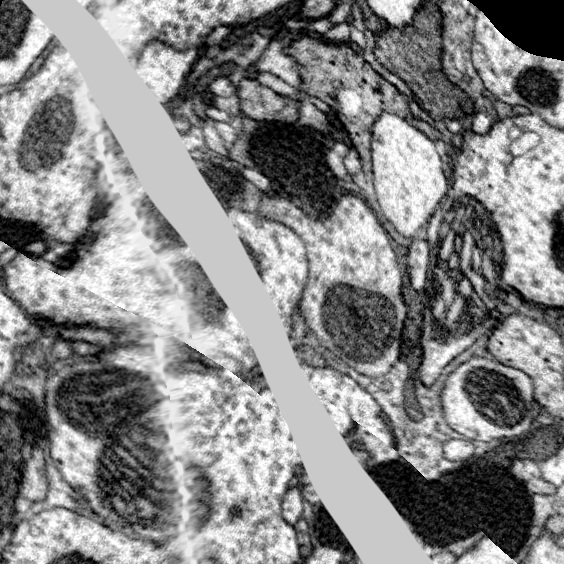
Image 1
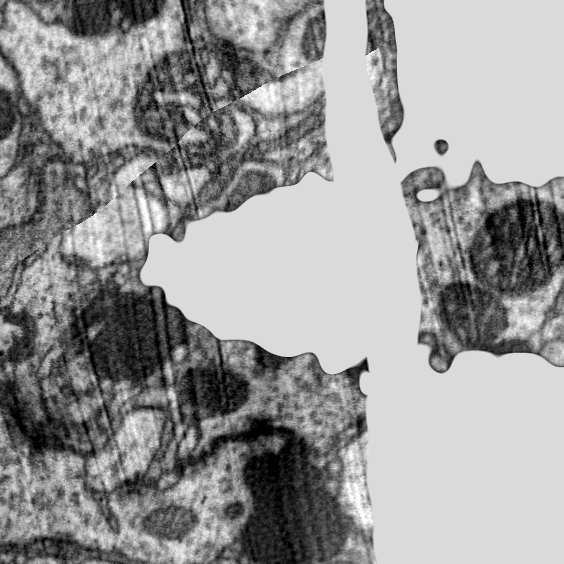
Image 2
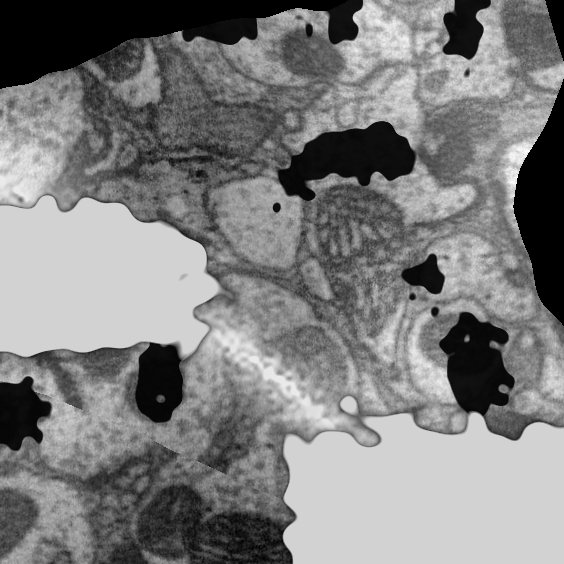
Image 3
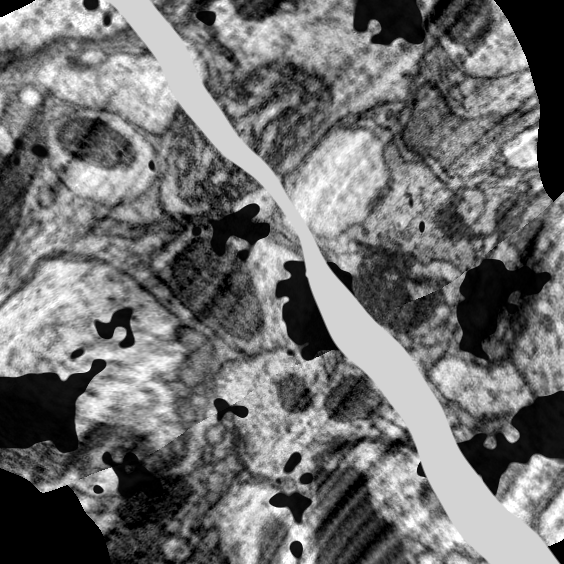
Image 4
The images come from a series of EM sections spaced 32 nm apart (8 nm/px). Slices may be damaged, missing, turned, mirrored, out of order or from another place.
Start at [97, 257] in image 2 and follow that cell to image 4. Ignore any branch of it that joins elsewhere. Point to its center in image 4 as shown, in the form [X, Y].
[339, 183]

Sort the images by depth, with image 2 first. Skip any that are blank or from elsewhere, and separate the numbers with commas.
2, 4, 3, 1

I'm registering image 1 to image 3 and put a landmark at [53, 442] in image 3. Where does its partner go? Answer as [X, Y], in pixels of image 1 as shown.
[24, 268]

